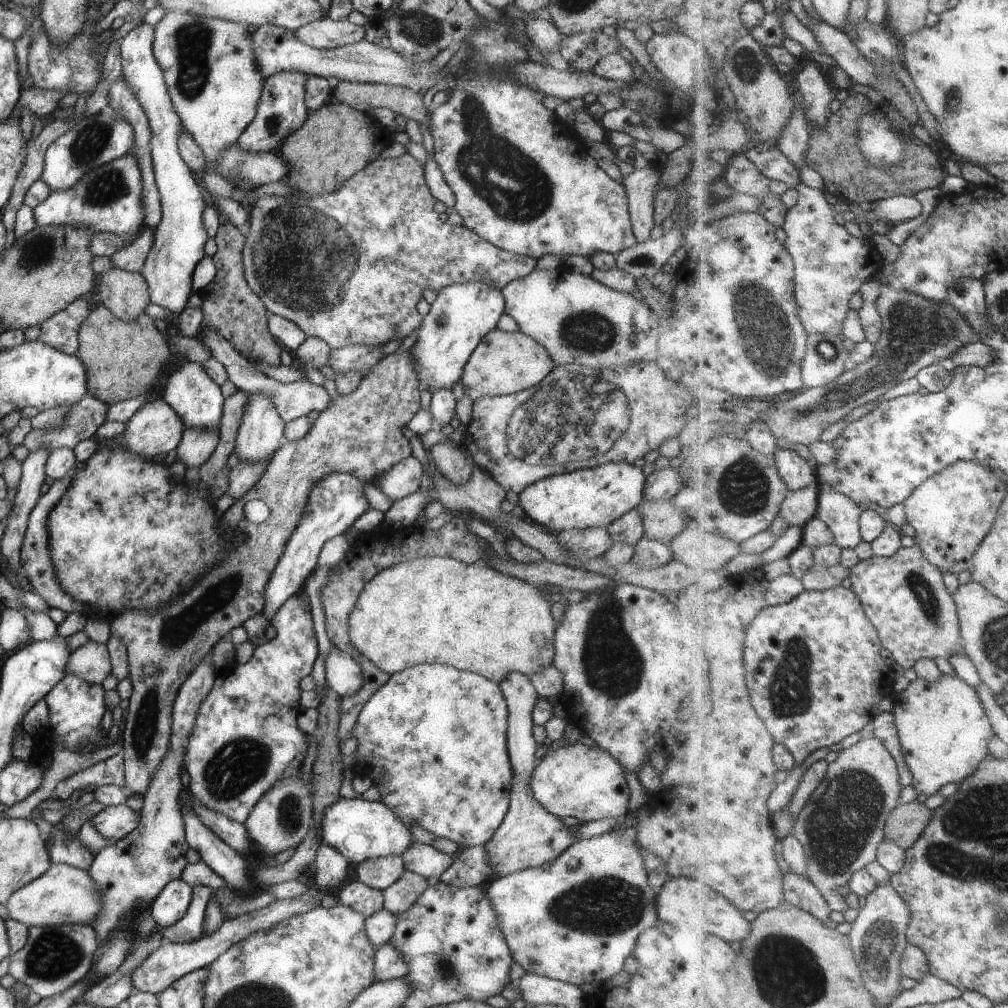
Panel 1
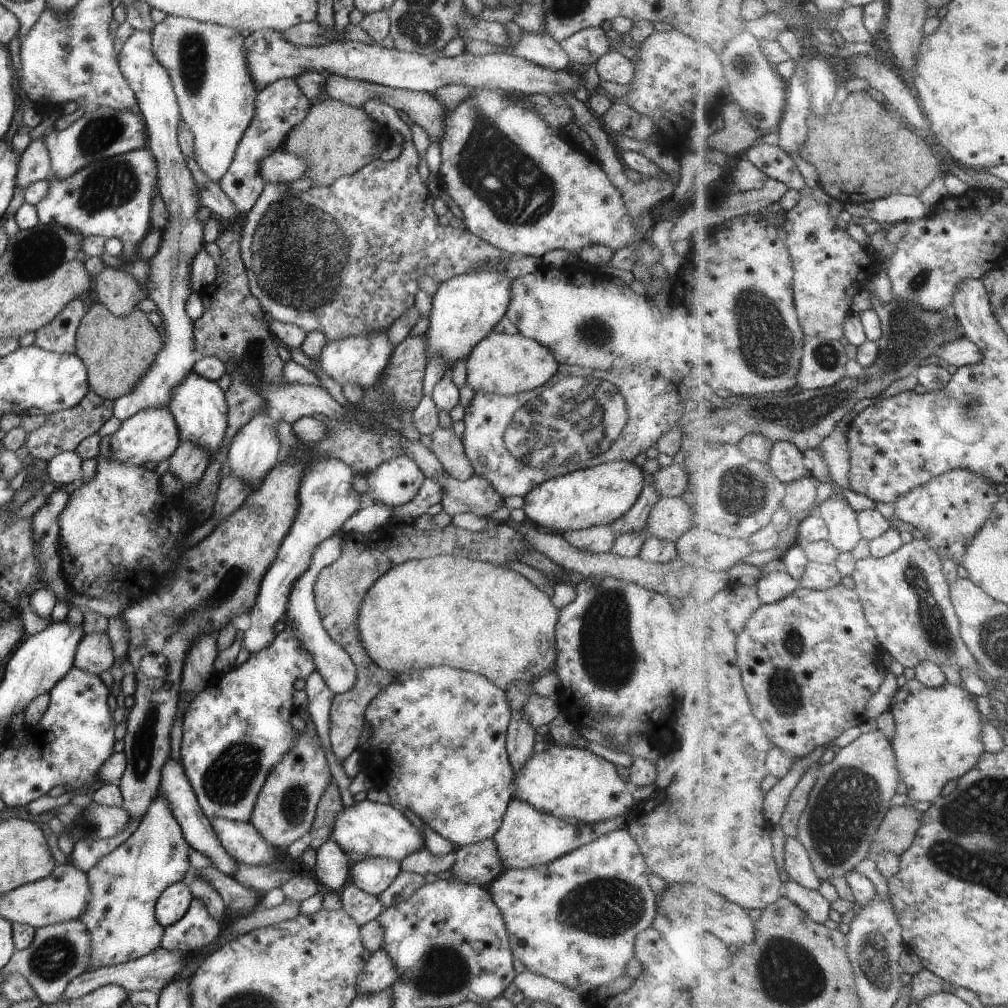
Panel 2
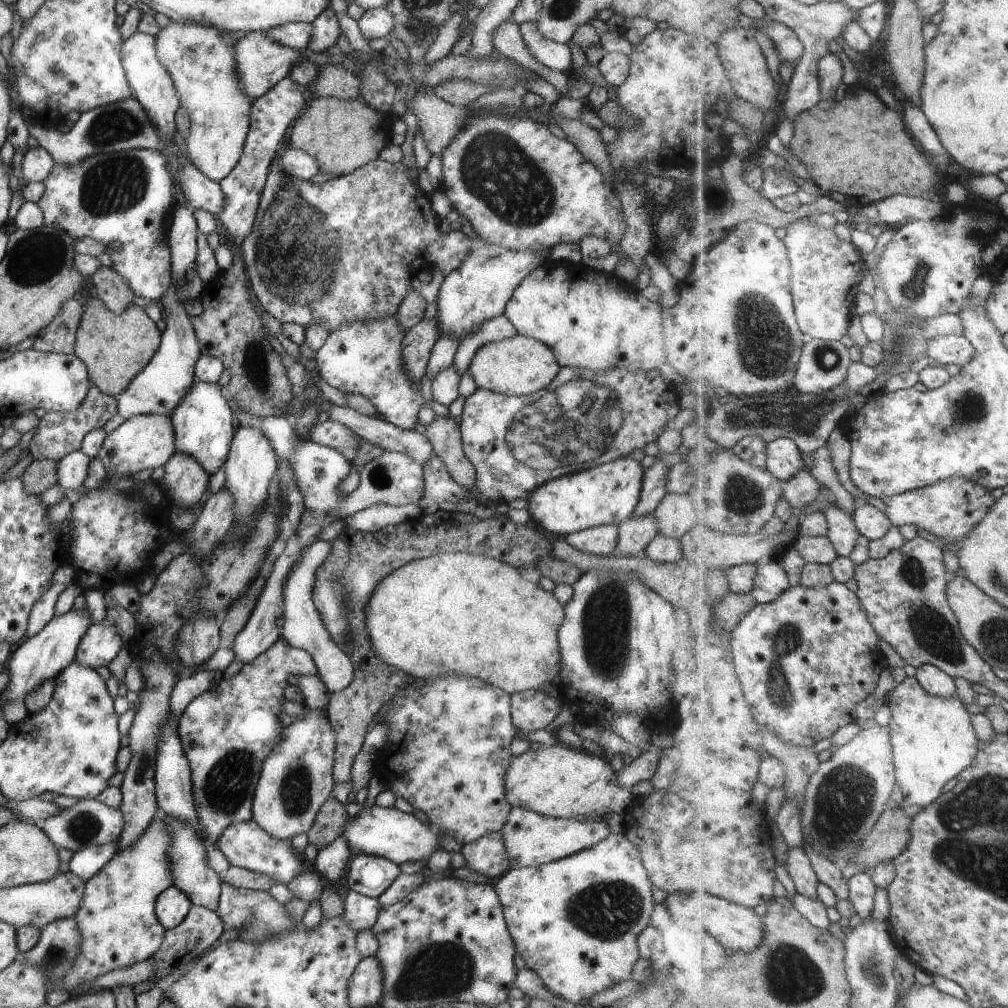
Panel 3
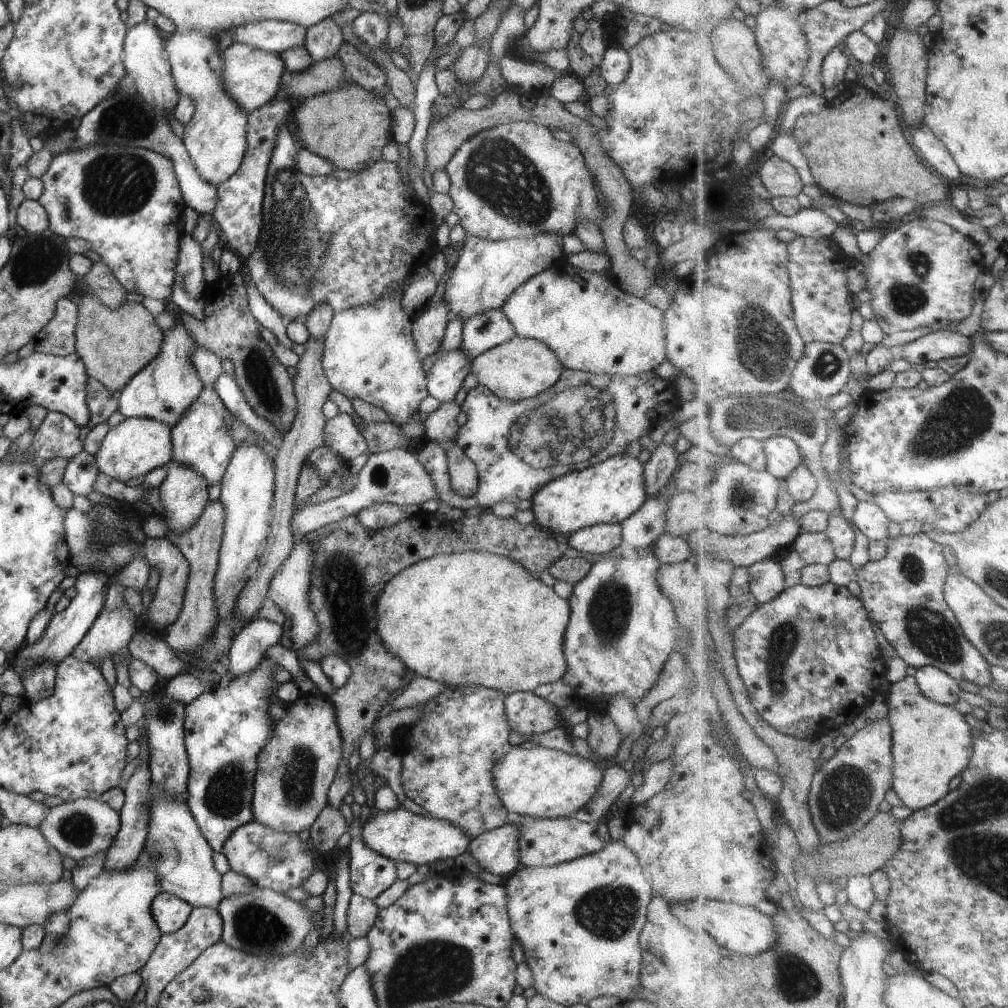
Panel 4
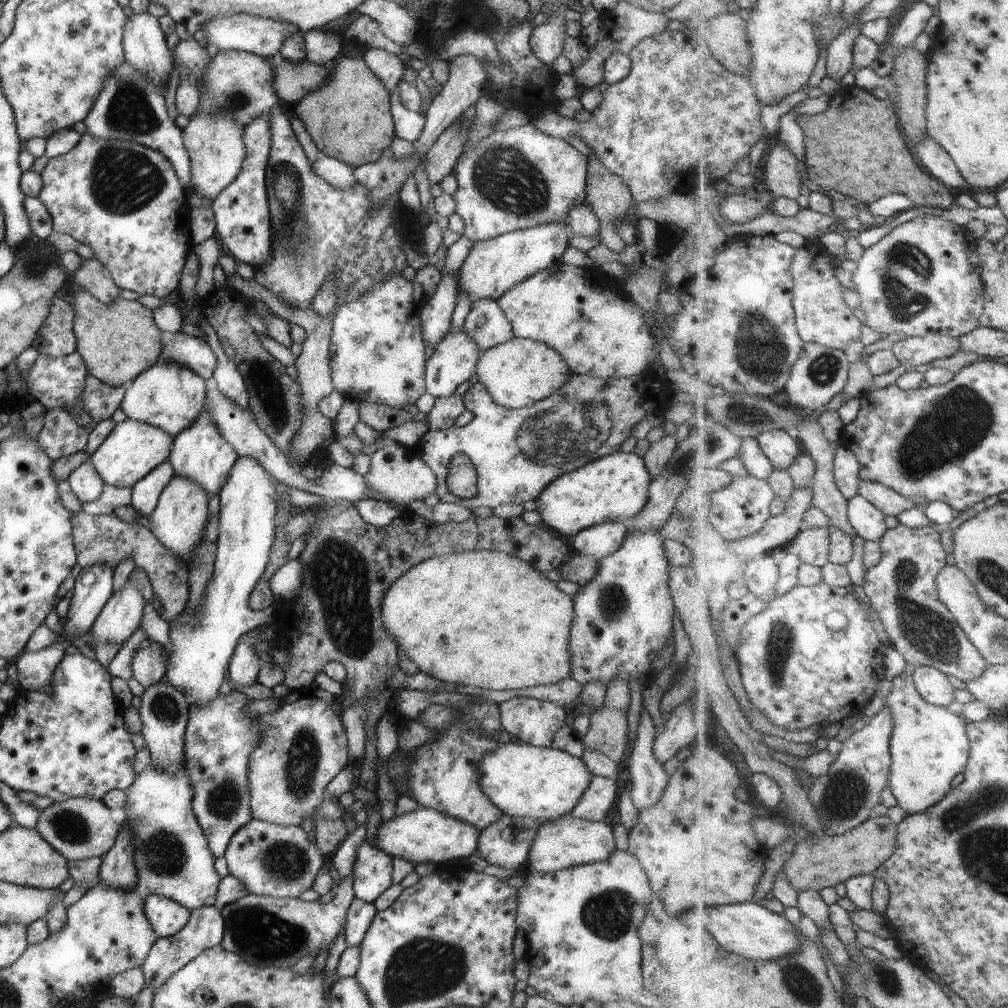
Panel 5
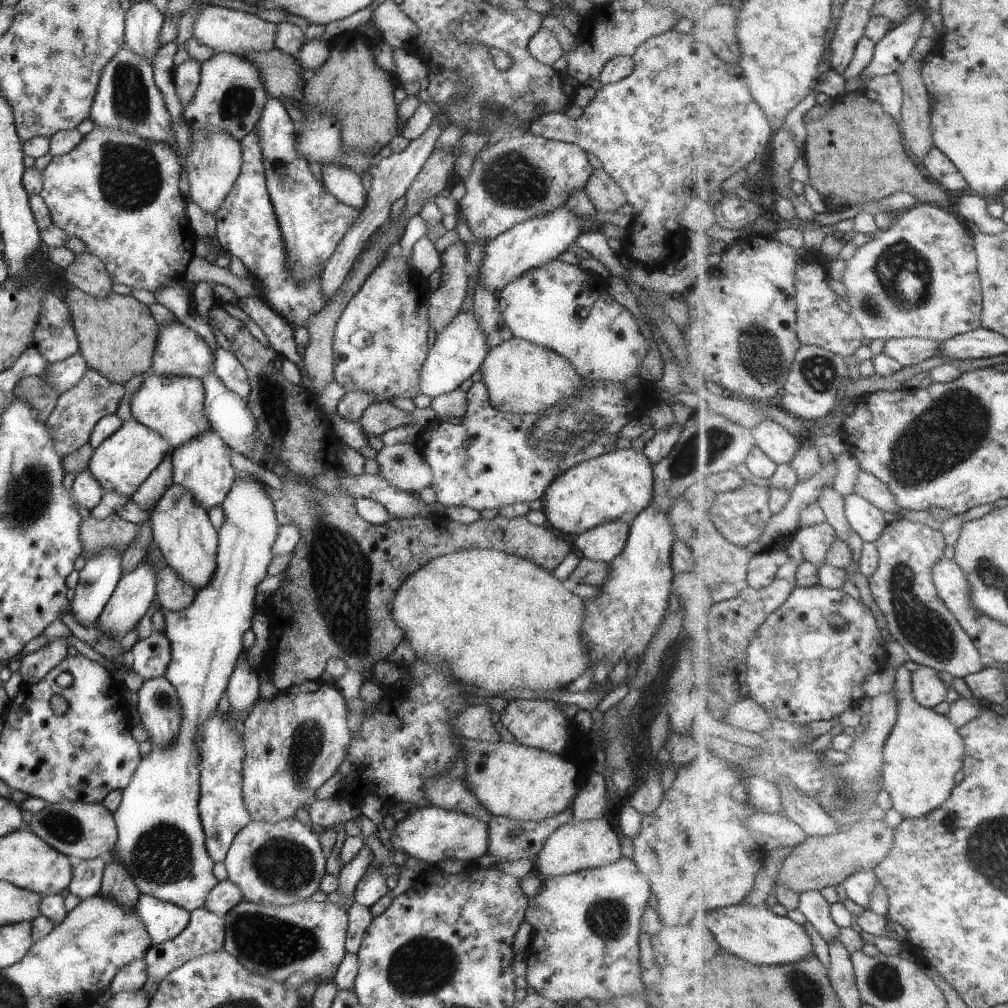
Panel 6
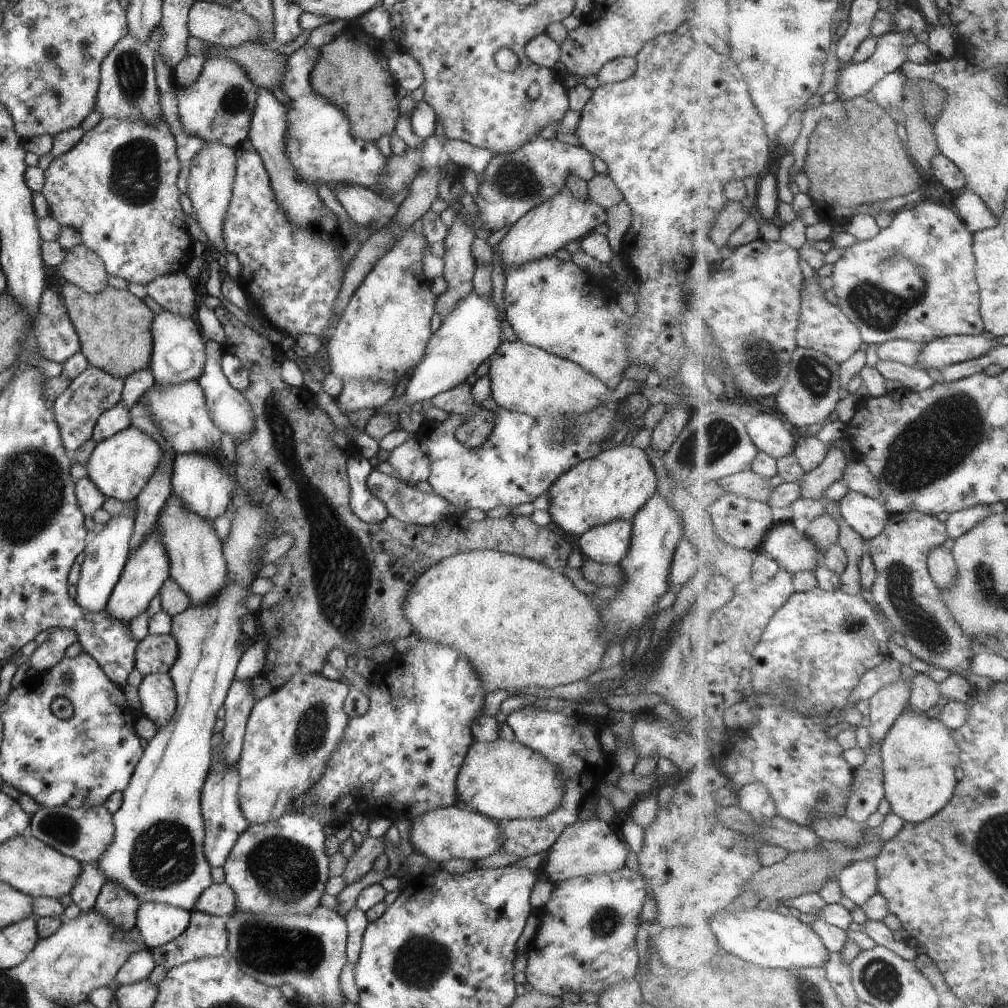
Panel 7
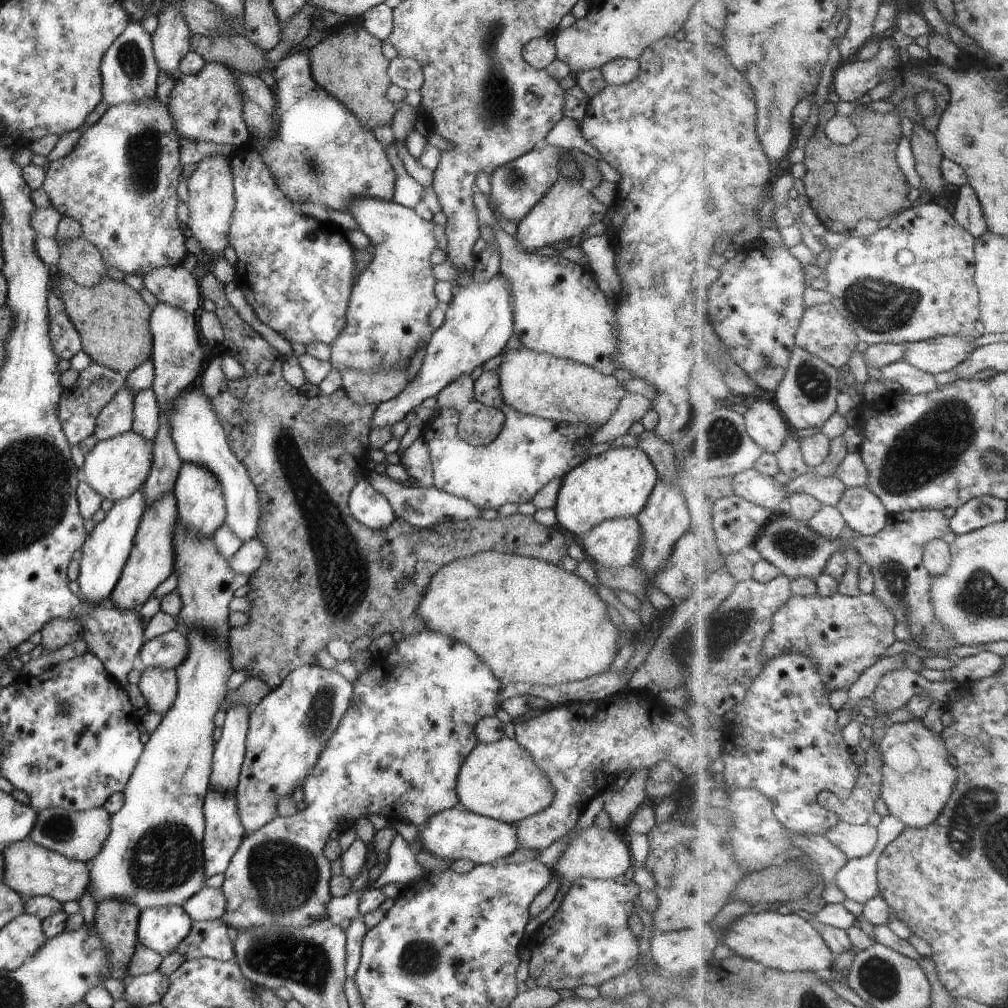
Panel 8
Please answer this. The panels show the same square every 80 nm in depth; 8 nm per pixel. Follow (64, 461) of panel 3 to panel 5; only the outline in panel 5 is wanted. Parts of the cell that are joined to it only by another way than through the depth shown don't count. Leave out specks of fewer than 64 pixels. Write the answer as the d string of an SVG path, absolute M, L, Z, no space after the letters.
M90 457L78 464L68 475L67 484L80 503L89 502L101 494L103 481L99 478Z

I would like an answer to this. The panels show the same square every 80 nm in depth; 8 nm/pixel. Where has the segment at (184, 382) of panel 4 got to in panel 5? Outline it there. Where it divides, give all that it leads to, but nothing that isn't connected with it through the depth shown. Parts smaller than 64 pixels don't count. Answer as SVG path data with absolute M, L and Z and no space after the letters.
M157 361L131 381L131 386L122 396L119 409L127 419L144 422L160 428L172 438L185 428L204 404L204 379L190 371L185 365L174 362Z

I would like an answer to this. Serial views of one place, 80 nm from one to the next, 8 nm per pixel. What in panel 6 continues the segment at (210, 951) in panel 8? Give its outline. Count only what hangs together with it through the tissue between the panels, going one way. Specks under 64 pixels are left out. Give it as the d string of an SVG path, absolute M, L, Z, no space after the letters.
M205 907L194 908L190 912L190 919L187 926L169 940L151 944L144 954L144 963L146 964L146 973L153 977L158 983L163 980L173 969L179 968L184 962L203 953L214 951L222 946L224 939L223 916L209 912Z

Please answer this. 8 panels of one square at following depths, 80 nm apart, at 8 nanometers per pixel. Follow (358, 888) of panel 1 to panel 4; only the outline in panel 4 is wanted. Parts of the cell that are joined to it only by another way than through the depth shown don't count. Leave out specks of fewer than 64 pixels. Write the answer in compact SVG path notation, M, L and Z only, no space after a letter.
M352 894L345 916L346 932L349 937L365 937L377 916L377 911L378 908L371 899Z

